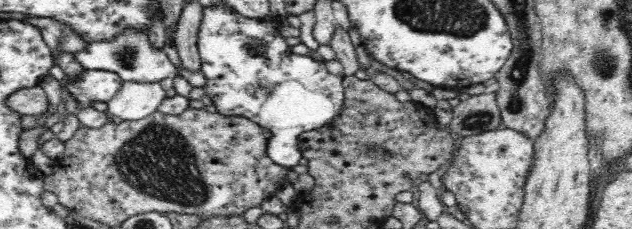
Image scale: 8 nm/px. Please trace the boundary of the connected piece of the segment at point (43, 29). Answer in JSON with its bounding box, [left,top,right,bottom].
[24,16,87,55]

